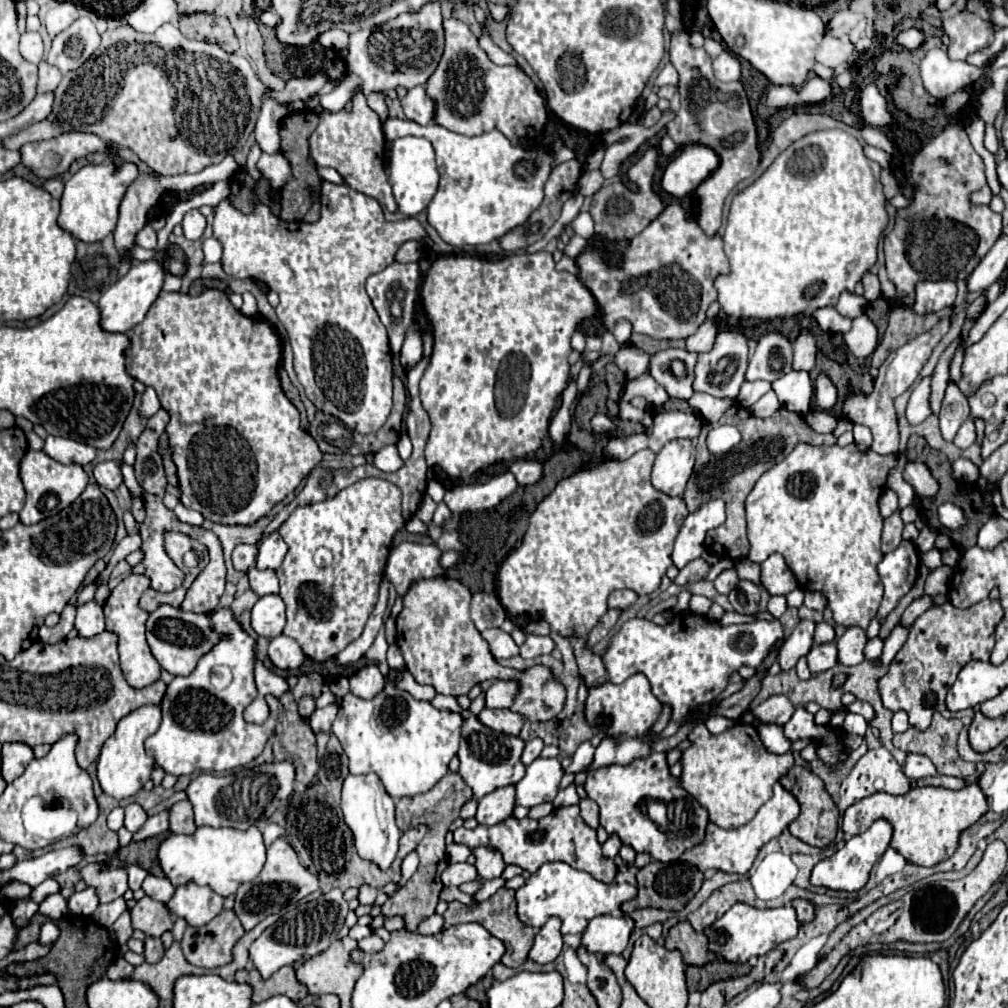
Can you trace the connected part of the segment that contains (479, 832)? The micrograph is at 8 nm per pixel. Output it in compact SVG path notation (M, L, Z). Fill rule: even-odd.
M566 806L566 808L554 808L548 816L540 820L532 818L506 818L500 824L494 826L478 826L474 830L468 828L456 828L454 830L454 842L464 844L468 848L478 848L478 846L490 846L502 852L506 864L516 864L522 870L536 872L542 864L546 862L566 862L576 870L584 870L592 874L600 882L614 882L614 876L618 872L616 864L612 858L606 858L602 854L602 844L596 838L596 830L590 828L582 816L578 806Z

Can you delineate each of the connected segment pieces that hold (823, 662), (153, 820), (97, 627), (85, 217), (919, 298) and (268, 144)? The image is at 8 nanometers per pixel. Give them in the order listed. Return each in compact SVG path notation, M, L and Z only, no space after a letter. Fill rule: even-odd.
M830 642L830 644L818 644L818 646L812 646L812 650L806 654L806 662L808 662L808 668L810 668L812 674L830 670L830 668L838 662L836 644Z
M160 812L156 816L150 816L144 822L144 826L138 832L134 832L132 842L144 842L144 840L148 840L152 836L158 836L158 834L166 832L166 830L168 830L168 812Z
M86 602L82 606L78 606L78 614L76 614L76 626L78 636L82 638L92 638L104 632L104 614L102 614L102 606L92 602Z
M130 162L122 164L118 170L112 164L86 164L64 184L64 194L60 198L62 212L58 224L62 230L70 232L72 238L82 242L100 242L110 234L118 220L118 206L126 186L138 178L138 168L130 168Z
M938 280L938 282L920 282L916 290L916 302L912 310L918 310L918 314L930 314L938 312L942 308L954 306L958 288L952 280Z
M270 96L262 100L262 110L256 122L256 142L268 154L278 152L278 122L290 112L290 104L282 104Z

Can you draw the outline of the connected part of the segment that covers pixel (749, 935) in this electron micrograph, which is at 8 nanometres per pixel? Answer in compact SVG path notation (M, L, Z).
M736 902L722 918L718 918L704 932L710 940L710 950L726 958L728 962L748 962L752 956L764 956L778 944L792 940L798 934L800 922L796 920L796 912L792 906L758 910L744 902Z

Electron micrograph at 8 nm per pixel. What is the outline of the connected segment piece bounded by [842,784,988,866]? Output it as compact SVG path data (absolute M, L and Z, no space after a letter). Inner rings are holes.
M968 784L962 790L946 790L946 788L912 788L902 796L892 796L886 792L876 792L860 802L852 804L842 818L842 830L850 836L866 832L872 822L884 818L892 824L892 848L900 852L908 862L918 866L934 866L954 854L958 848L958 836L962 830L970 828L988 812L986 796L978 784Z

